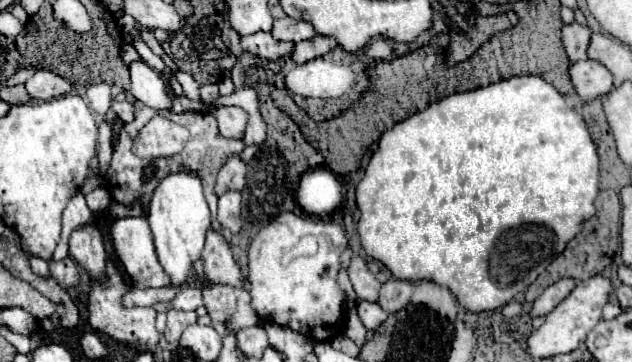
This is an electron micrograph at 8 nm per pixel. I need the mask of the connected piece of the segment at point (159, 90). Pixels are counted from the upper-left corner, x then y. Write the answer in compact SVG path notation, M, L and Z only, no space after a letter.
M136 61L130 65L130 77L132 87L130 93L142 101L144 105L156 109L156 111L170 111L172 99L166 93L166 81L160 79L146 63Z

